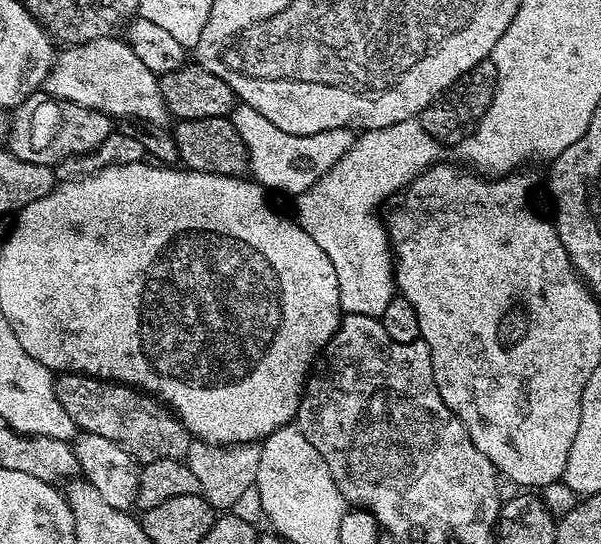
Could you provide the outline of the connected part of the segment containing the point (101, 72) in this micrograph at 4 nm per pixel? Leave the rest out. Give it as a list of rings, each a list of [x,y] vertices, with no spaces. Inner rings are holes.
[[[118,36],[93,39],[89,43],[68,45],[59,58],[54,58],[45,82],[46,92],[66,101],[93,107],[112,119],[152,121],[162,125],[169,114],[159,86],[159,77],[132,51],[126,40]]]

